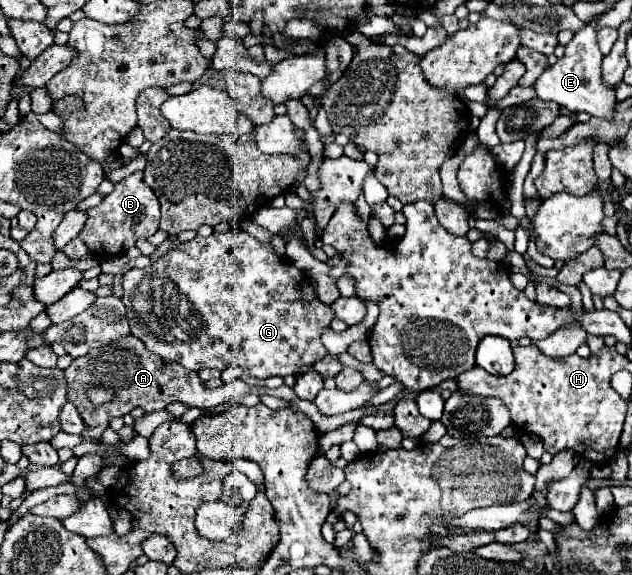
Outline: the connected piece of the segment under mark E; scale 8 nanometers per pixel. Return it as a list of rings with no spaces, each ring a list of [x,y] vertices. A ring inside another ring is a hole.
[[[586,23],[586,27],[580,33],[576,33],[572,41],[566,45],[564,55],[534,81],[532,87],[536,91],[536,97],[544,101],[554,101],[574,113],[586,111],[594,117],[612,117],[616,97],[614,97],[614,89],[604,89],[604,83],[600,81],[600,61],[602,61],[602,53],[596,45],[594,25]]]

